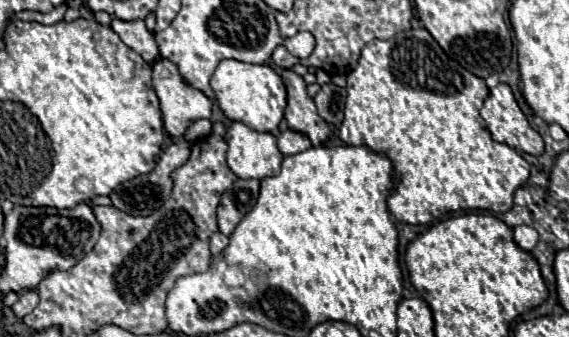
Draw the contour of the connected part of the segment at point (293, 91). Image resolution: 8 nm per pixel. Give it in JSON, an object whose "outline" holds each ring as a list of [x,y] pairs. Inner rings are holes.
{"outline":[[[292,70],[282,72],[282,82],[288,92],[288,106],[284,112],[288,126],[296,132],[304,132],[314,146],[322,144],[328,138],[330,128],[318,116],[314,100],[306,92],[306,82]]]}

